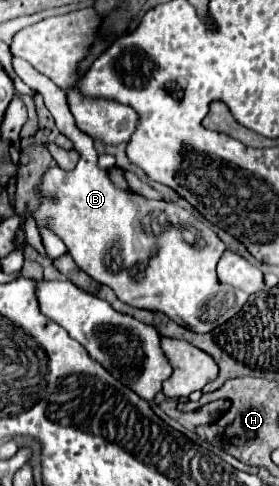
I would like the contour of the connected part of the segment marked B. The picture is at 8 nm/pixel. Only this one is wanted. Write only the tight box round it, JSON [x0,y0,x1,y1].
[33,128,247,332]

